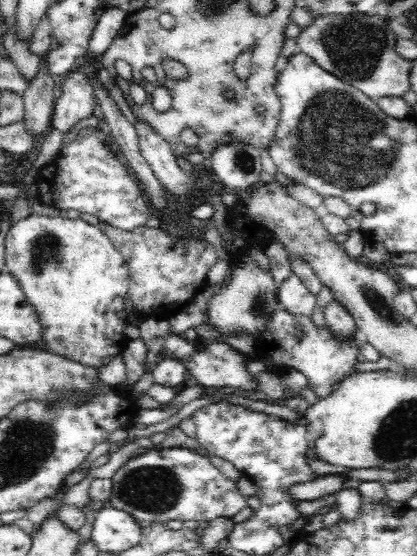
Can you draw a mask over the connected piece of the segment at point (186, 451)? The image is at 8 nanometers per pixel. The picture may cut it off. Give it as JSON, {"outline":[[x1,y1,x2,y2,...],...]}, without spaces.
{"outline":[[153,447,139,457,130,458,115,472,109,505,131,514,137,524,145,529,151,525,165,525,173,520,195,520,204,525,217,517,231,519,234,515,239,515,242,509,248,508,245,500,236,482,226,478,225,474,213,466,207,454,187,447]]}

